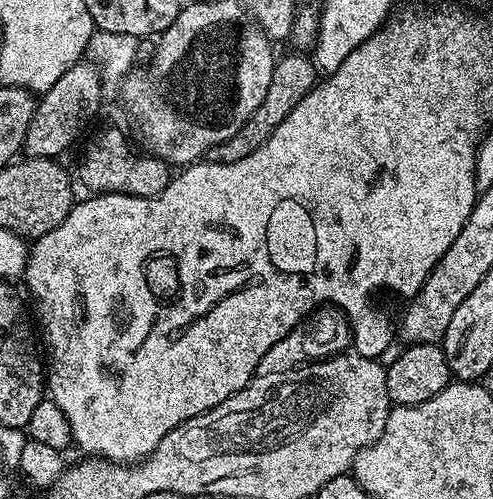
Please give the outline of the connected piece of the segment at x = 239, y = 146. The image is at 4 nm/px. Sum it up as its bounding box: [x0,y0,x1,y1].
[207,54,318,164]

